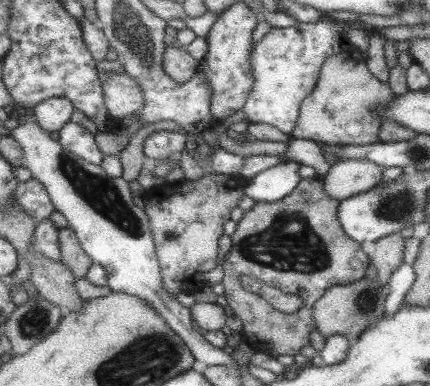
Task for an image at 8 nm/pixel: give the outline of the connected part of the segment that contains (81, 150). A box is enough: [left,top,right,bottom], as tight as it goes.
[58,121,104,166]

